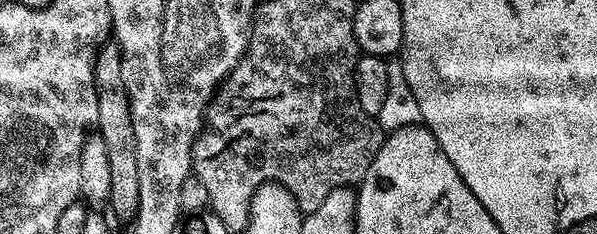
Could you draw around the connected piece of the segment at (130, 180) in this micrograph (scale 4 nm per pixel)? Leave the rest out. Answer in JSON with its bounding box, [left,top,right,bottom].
[95,39,137,218]

